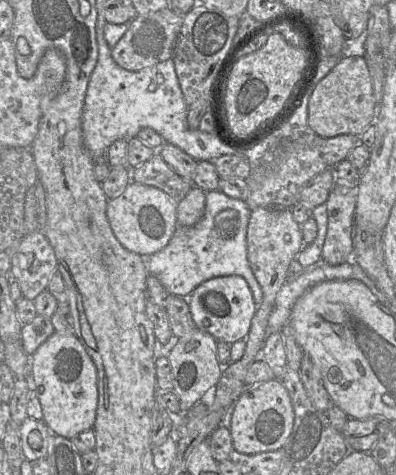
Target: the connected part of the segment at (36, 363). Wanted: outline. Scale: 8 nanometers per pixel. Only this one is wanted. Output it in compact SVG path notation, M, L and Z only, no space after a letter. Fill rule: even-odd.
M54 332L31 356L31 382L41 403L42 421L57 436L67 439L93 429L99 399L95 363L75 335Z

